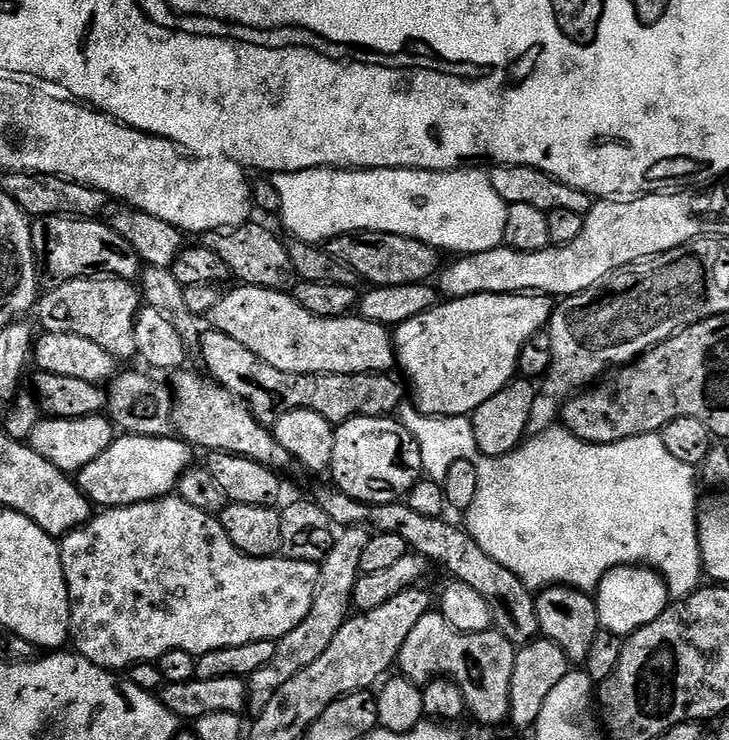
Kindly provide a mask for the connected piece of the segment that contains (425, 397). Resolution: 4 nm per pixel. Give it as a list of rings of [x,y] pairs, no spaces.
[[[478,294],[461,300],[450,300],[437,303],[428,312],[418,314],[418,318],[410,318],[397,324],[394,329],[394,347],[396,364],[404,371],[410,387],[416,391],[416,405],[426,416],[467,416],[482,406],[498,390],[502,390],[511,380],[518,376],[518,358],[522,354],[522,346],[536,332],[545,331],[552,318],[553,297],[539,294]]]

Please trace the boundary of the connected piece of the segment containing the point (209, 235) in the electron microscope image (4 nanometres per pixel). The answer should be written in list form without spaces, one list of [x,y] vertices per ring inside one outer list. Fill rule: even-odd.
[[[249,222],[238,228],[203,233],[202,244],[203,247],[214,250],[214,254],[226,262],[229,273],[233,277],[237,276],[241,285],[253,284],[266,290],[288,292],[297,283],[298,277],[294,262],[290,262],[288,244],[260,224]]]

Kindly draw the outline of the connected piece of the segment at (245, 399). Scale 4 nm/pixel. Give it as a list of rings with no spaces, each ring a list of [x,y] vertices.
[[[215,330],[205,331],[201,335],[198,351],[200,351],[201,358],[204,359],[205,366],[208,367],[205,368],[207,375],[226,390],[230,390],[241,402],[247,404],[248,409],[265,426],[275,425],[276,419],[282,414],[299,408],[314,410],[318,414],[322,414],[322,418],[326,418],[333,426],[339,426],[346,420],[354,419],[355,416],[391,417],[395,413],[392,411],[400,404],[400,388],[391,380],[393,377],[388,374],[367,372],[353,376],[339,376],[338,374],[307,376],[306,374],[290,374],[282,370],[274,370],[274,366],[270,366],[270,362],[262,362],[262,358],[250,354],[250,350],[246,350],[246,346],[242,346],[242,342],[234,342],[234,338],[230,338],[230,334],[222,334]]]

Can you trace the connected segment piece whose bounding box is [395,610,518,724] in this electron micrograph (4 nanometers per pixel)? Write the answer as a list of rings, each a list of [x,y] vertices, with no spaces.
[[[429,610],[425,616],[418,618],[418,626],[410,630],[402,650],[398,654],[395,667],[400,668],[399,675],[412,684],[426,685],[432,680],[447,678],[462,690],[467,711],[480,724],[500,724],[508,720],[510,710],[510,678],[514,674],[517,645],[510,643],[503,634],[495,630],[486,632],[459,632],[450,622],[446,622],[439,610]]]

